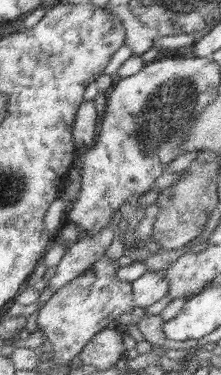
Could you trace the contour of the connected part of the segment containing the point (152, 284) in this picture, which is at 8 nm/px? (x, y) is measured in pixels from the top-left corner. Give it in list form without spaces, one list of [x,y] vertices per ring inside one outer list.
[[[146,271],[139,278],[130,281],[132,301],[135,306],[147,308],[167,294],[169,289],[164,271]]]

